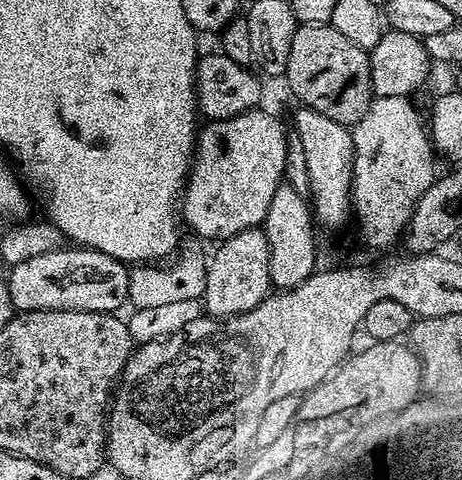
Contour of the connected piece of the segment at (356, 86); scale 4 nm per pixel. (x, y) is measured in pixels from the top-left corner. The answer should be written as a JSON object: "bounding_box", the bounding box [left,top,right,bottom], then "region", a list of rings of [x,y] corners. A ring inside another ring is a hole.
{"bounding_box":[283,24,374,127],"region":[[[298,24],[283,77],[289,80],[290,91],[301,100],[304,108],[314,109],[328,119],[335,119],[335,123],[350,127],[363,119],[374,101],[368,52],[355,47],[355,43],[335,31],[331,24]]]}

